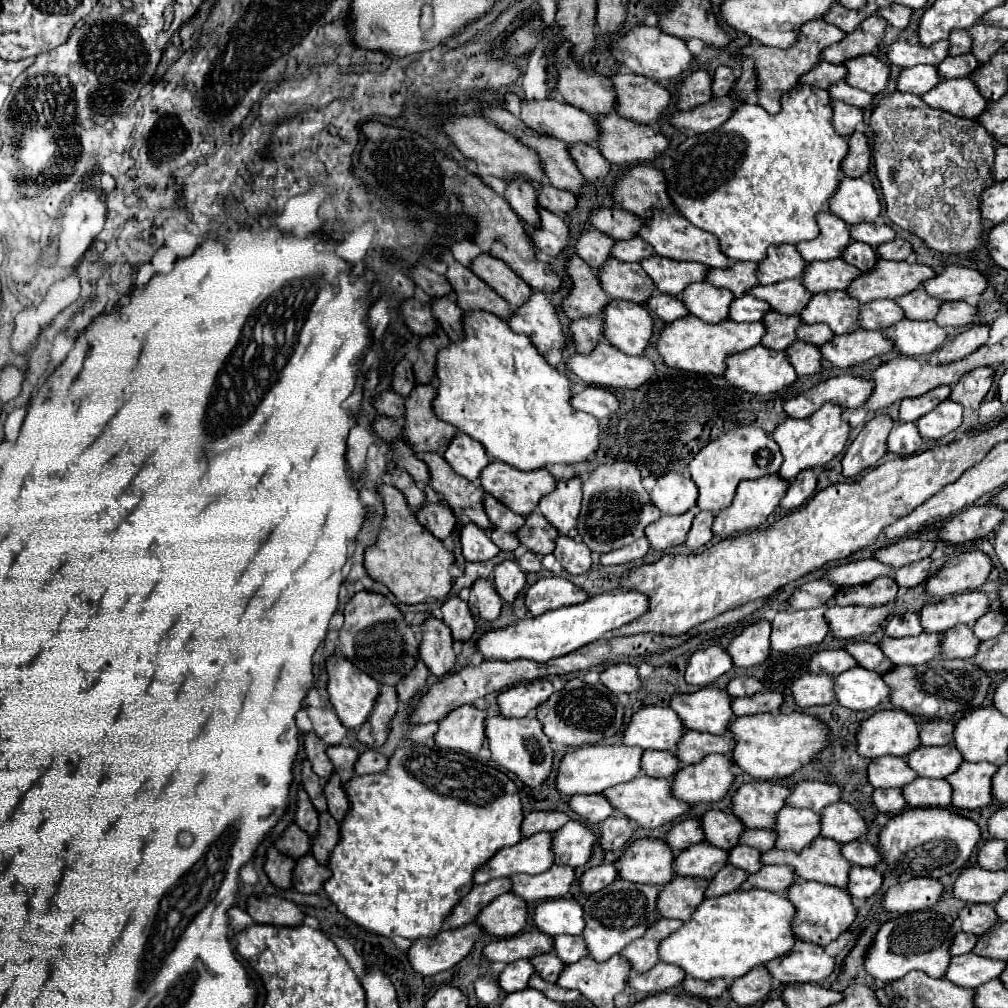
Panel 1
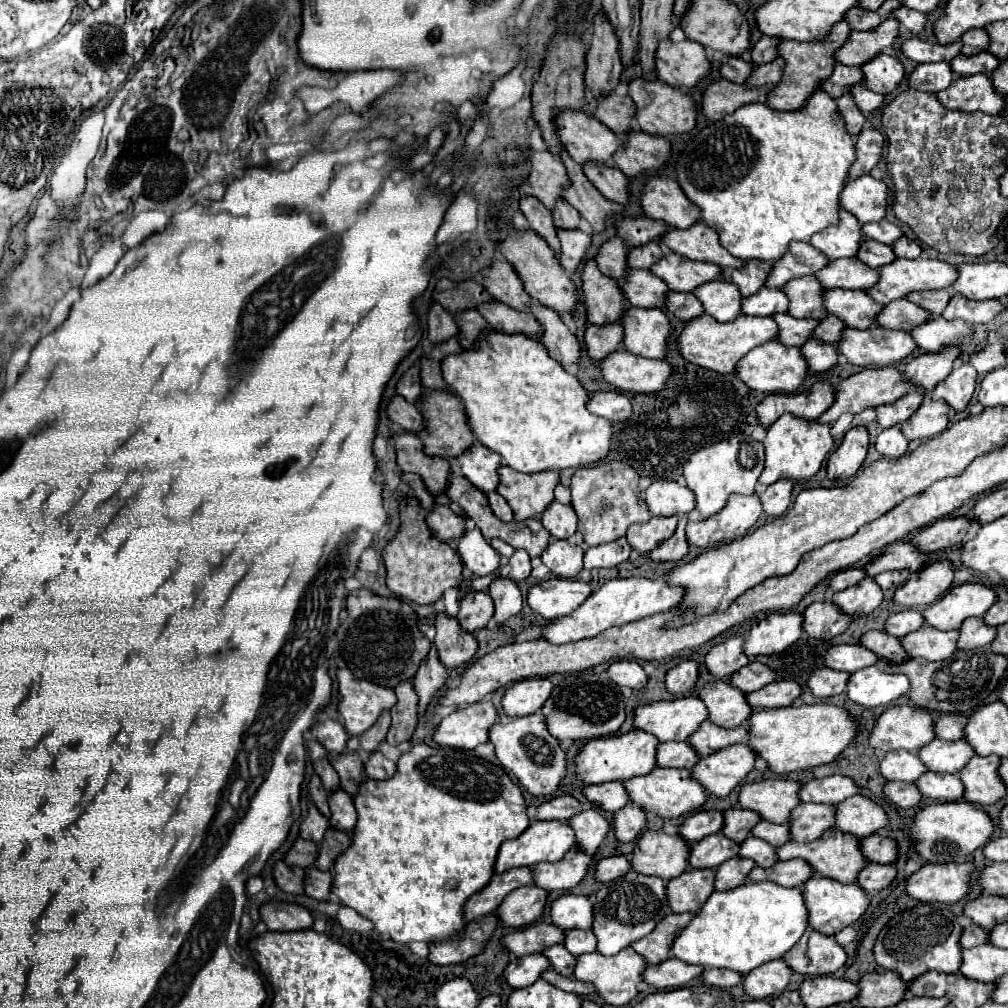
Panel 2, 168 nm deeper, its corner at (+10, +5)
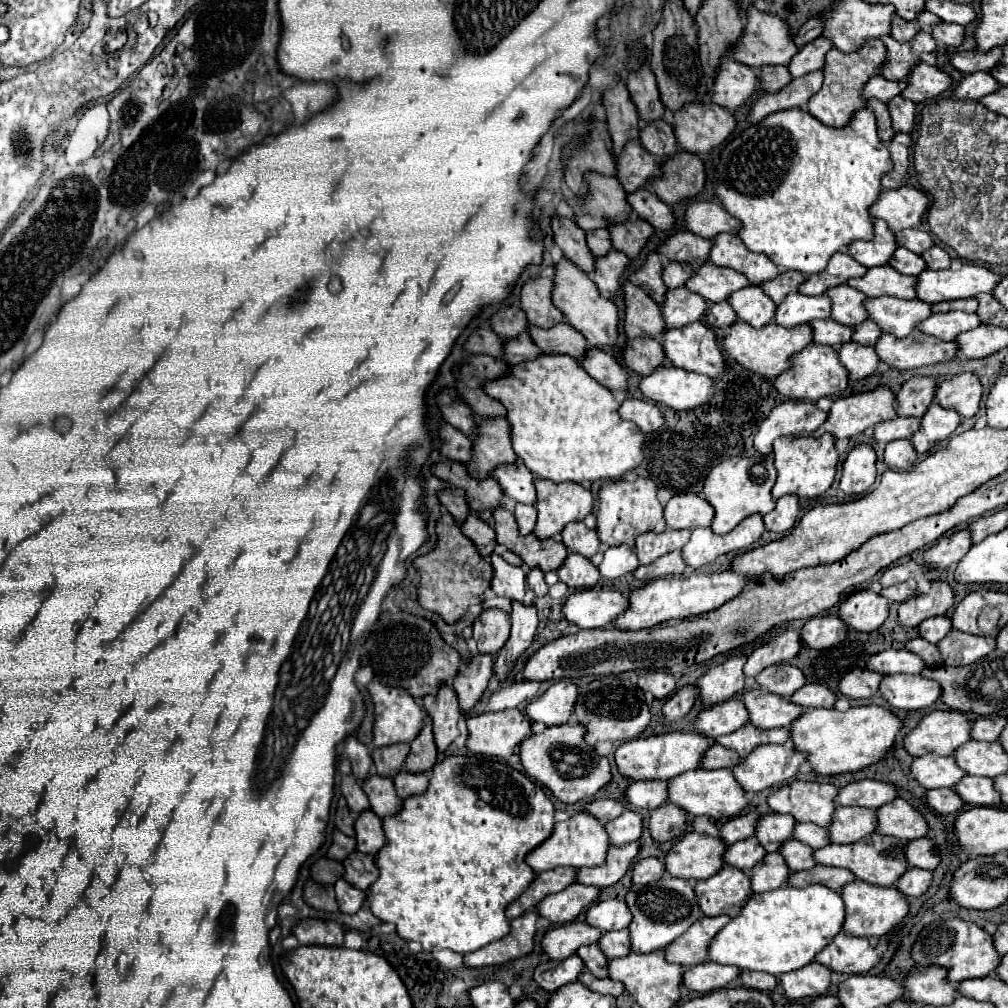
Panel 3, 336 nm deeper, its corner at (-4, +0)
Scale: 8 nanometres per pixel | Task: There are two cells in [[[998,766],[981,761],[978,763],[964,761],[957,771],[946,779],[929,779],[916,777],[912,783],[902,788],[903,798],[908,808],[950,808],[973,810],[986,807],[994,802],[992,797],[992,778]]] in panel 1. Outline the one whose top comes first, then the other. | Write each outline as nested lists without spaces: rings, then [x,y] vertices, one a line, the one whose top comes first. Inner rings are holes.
[[[964,761],[957,771],[946,777],[952,787],[951,806],[956,809],[973,810],[994,802],[992,778],[998,766],[981,761]]]
[[[916,777],[902,788],[908,808],[950,808],[952,787],[946,779]]]

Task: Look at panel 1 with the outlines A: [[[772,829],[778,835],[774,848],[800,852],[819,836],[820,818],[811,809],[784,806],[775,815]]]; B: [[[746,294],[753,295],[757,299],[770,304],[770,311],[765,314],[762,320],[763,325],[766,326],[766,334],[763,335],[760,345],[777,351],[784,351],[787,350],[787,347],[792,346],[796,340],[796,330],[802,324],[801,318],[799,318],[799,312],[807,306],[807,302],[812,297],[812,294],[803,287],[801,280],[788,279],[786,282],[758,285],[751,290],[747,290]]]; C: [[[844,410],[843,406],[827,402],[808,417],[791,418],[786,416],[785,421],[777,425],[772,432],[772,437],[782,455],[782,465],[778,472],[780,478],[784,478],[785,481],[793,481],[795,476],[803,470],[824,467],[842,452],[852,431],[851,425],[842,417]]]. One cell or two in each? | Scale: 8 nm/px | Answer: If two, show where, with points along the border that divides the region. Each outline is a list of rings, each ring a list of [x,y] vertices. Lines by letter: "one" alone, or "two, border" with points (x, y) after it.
A: one
B: two, border (770, 310), (784, 314), (796, 314), (798, 316)
C: one

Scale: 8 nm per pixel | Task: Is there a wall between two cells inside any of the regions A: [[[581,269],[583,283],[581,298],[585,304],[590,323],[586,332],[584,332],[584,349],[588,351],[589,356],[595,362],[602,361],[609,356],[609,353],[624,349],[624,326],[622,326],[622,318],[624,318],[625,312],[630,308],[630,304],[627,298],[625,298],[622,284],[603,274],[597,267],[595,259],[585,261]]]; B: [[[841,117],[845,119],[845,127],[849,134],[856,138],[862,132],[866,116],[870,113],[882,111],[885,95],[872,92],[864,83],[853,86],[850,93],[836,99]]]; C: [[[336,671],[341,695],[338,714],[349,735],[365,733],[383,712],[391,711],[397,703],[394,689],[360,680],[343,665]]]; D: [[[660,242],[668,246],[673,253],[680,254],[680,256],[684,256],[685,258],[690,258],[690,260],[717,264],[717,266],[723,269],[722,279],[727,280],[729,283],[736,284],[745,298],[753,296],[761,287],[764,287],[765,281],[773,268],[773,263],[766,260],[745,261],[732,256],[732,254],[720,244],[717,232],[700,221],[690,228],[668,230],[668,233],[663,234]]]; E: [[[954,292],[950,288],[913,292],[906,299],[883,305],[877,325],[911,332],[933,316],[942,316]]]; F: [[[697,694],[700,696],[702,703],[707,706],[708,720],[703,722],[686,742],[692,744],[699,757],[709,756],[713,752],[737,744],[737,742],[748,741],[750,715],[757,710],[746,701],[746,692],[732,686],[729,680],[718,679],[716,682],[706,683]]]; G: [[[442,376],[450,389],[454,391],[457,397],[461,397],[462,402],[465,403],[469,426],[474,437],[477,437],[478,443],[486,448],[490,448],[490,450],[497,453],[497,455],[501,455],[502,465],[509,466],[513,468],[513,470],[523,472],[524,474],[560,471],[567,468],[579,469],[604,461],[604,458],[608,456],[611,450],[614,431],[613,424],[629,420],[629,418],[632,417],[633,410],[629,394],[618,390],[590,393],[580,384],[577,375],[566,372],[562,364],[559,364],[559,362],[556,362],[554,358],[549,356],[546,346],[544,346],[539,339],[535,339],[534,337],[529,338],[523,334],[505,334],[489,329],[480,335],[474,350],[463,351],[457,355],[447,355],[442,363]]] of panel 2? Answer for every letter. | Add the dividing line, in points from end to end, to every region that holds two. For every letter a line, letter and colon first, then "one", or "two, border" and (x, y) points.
A: two, border (621, 323), (613, 322), (602, 325), (590, 325)
B: two, border (850, 92), (858, 109), (866, 115)
C: one
D: two, border (746, 261), (742, 267), (723, 269)
E: two, border (906, 299), (928, 310), (933, 315)
F: two, border (708, 720), (727, 728), (748, 724)
G: two, border (590, 393), (586, 407), (593, 413), (606, 417), (613, 423)

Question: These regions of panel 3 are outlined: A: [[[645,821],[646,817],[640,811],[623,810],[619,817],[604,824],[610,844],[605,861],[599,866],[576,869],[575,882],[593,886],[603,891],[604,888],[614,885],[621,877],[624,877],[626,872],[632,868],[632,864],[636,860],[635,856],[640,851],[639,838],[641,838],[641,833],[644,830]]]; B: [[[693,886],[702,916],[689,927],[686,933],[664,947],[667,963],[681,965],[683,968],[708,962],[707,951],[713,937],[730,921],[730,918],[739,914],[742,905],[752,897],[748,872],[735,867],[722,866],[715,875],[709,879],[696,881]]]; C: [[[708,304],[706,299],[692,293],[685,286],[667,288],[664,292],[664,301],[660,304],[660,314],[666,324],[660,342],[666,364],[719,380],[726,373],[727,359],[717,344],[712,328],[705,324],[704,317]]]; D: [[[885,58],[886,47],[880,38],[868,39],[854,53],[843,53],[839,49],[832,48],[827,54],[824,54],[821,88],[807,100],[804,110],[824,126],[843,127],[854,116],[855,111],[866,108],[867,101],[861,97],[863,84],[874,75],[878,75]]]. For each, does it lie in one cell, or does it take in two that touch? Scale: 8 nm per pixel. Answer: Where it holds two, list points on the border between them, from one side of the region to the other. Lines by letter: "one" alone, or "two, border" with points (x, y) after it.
A: two, border (638, 840), (624, 844), (610, 846)
B: two, border (702, 914), (709, 916), (725, 914), (729, 918)
C: two, border (704, 322), (693, 321), (683, 326), (666, 326)
D: one

